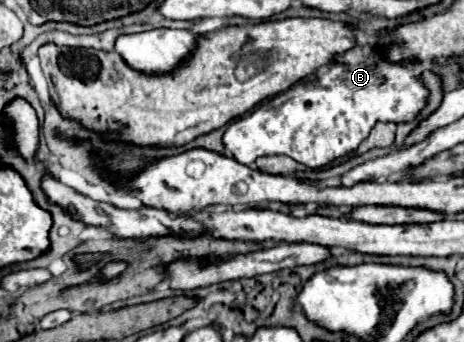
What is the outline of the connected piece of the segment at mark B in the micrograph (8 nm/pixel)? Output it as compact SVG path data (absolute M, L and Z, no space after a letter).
M356 44L350 52L336 56L336 66L328 68L328 78L320 78L320 84L314 82L298 82L286 92L272 96L270 100L256 106L252 112L236 118L226 132L222 134L224 150L230 152L240 164L252 166L260 156L286 154L296 162L308 168L324 168L332 160L352 152L358 144L370 134L376 122L408 122L414 120L416 114L424 108L428 90L420 84L414 66L410 64L390 64L384 60L380 50L374 50L368 44Z

